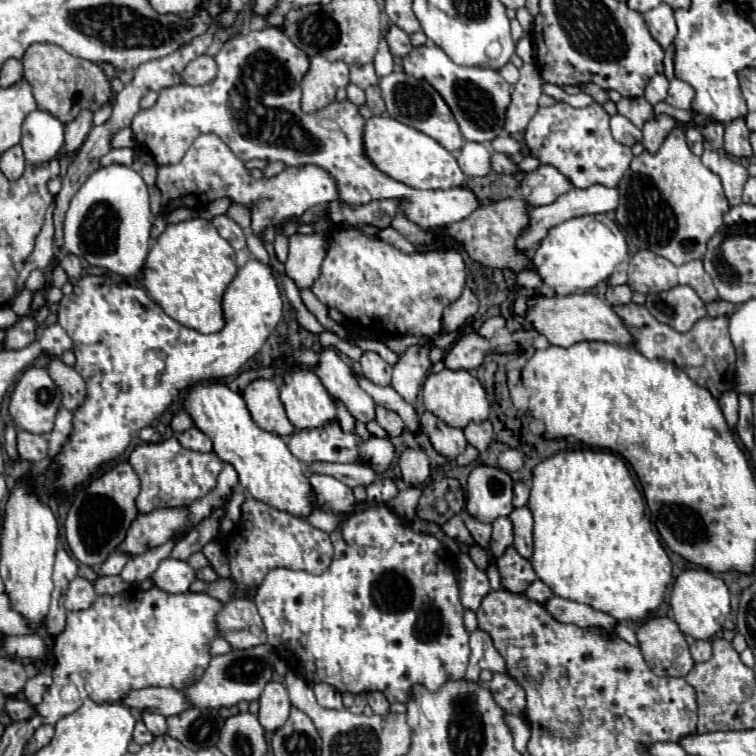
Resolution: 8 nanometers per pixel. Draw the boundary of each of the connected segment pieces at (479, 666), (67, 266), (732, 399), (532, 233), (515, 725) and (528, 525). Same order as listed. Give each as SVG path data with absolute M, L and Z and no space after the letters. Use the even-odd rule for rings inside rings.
M475 629L471 633L471 653L465 679L477 681L482 670L505 673L506 663L499 651L493 647L491 635L487 635L487 631L483 629ZM492 657L495 659L495 664Z
M65 253L59 261L59 265L67 271L69 279L79 279L81 277L81 259L77 255L71 255L71 253Z
M731 389L731 391L725 391L721 397L719 397L719 405L721 405L721 411L727 419L727 425L731 429L735 429L737 425L737 411L739 411L739 403L737 403L737 393Z
M591 185L589 189L571 189L567 191L567 195L561 195L555 203L545 205L545 207L529 207L527 215L529 215L529 225L527 231L523 231L523 235L519 235L519 239L515 241L517 251L529 255L537 243L547 235L547 231L571 217L581 217L581 215L597 215L597 213L611 213L615 211L619 205L619 191L617 189L609 189L603 185Z
M507 715L507 723L513 731L513 737L515 737L515 749L525 753L527 751L527 741L531 737L531 729L529 729L529 723L521 717L513 717L513 715Z
M527 507L513 509L509 519L513 523L513 533L515 533L513 547L519 551L521 557L531 557L531 553L533 553L533 517L531 517L531 511Z

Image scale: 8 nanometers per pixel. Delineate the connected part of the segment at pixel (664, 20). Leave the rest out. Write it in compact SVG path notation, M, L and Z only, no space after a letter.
M661 3L659 7L647 11L643 15L653 39L663 47L667 49L675 35L677 35L677 27L675 27L675 19L673 19L673 9L667 5L667 3Z

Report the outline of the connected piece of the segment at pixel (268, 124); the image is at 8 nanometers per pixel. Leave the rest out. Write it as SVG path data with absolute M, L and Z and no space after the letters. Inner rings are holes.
M267 27L263 31L249 31L249 33L235 35L221 47L215 61L217 61L217 75L211 83L205 83L199 87L191 87L185 83L179 83L175 87L165 87L163 91L159 91L159 99L153 107L141 109L135 115L133 125L131 125L135 141L139 147L143 147L155 157L157 165L179 163L185 151L191 147L191 143L201 133L215 133L241 161L267 159L267 161L283 161L289 167L313 163L313 165L327 169L331 177L337 181L341 201L361 205L361 203L369 203L375 199L391 199L391 197L401 199L403 201L401 211L407 215L407 219L411 219L423 229L427 227L435 229L441 225L461 221L479 207L475 193L467 187L455 187L447 191L419 191L377 171L375 165L363 153L361 137L363 137L365 119L359 115L357 107L351 101L347 99L333 101L325 109L319 109L315 113L303 113L299 83L303 75L307 73L309 57L301 49L297 49L279 27Z

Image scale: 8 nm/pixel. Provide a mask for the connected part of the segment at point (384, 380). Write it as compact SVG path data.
M365 351L365 353L361 355L359 363L361 363L363 375L365 375L369 381L373 381L373 383L377 383L377 385L389 385L389 383L391 383L391 365L385 363L377 353Z

